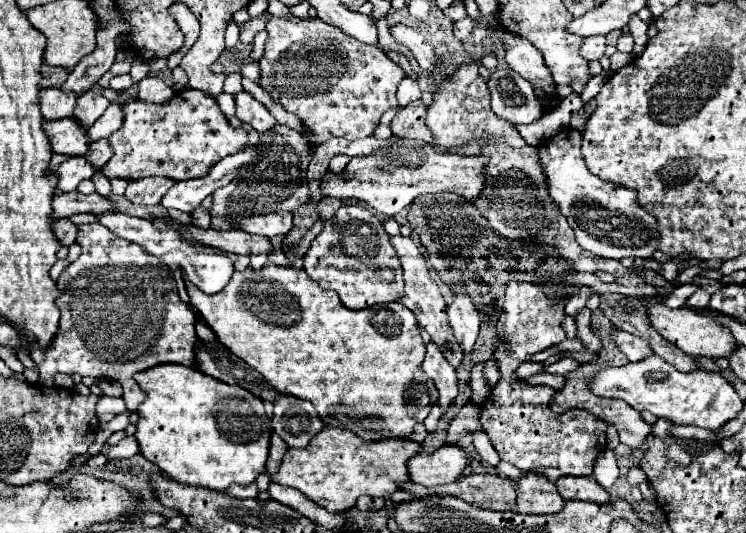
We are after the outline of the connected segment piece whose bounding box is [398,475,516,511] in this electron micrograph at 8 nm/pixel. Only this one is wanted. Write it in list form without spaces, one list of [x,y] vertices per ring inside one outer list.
[[[466,475],[442,487],[424,487],[412,481],[400,482],[398,485],[400,489],[412,493],[415,498],[429,495],[454,495],[480,509],[516,511],[514,481],[500,475]]]

